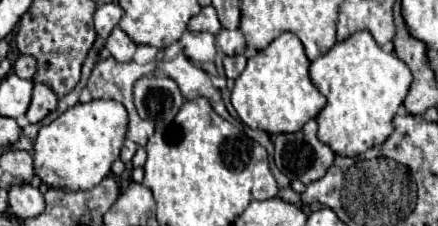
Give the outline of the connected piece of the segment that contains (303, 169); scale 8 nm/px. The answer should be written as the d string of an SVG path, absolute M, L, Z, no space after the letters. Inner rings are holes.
M310 120L302 130L294 134L274 136L274 162L290 180L310 184L326 174L334 160L334 152L328 144L316 136L318 124Z

